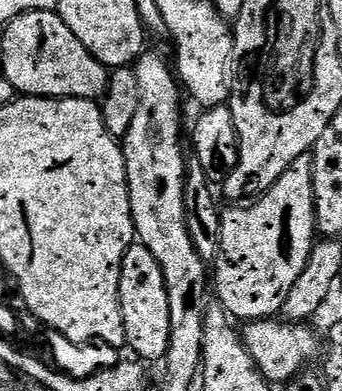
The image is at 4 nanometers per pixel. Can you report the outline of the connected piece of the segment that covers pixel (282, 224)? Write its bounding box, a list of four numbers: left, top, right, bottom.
[214,155,318,321]

